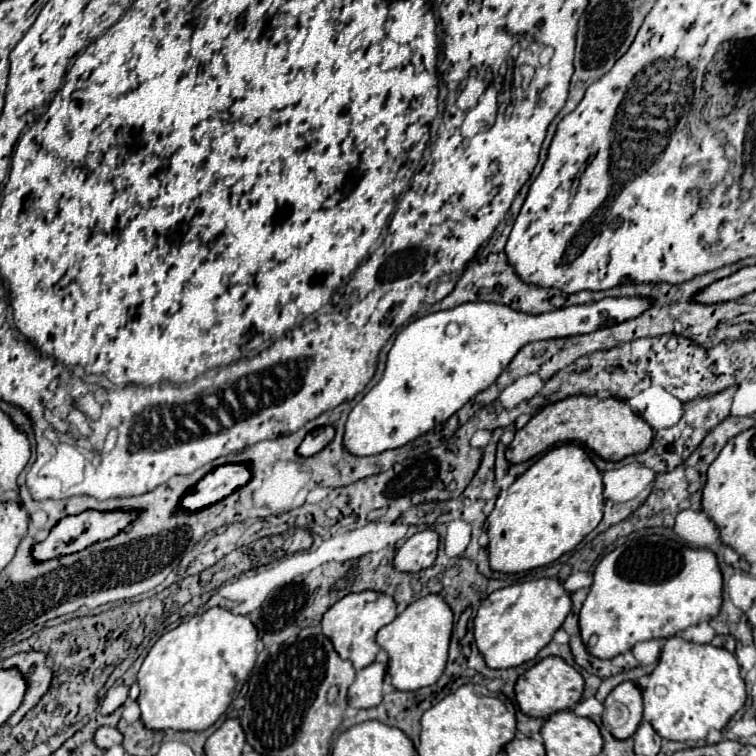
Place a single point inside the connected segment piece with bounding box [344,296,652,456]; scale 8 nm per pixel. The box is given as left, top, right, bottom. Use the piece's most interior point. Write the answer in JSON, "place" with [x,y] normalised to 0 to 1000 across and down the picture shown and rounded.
{"place":[578,480]}

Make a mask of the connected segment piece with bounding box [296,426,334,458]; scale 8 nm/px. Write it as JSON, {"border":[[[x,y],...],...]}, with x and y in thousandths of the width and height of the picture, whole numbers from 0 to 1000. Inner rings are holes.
{"border":[[[426,563],[426,566],[418,566],[413,571],[405,574],[405,579],[397,585],[394,590],[394,603],[415,603],[418,598],[429,595],[442,579],[442,566],[439,563]]]}

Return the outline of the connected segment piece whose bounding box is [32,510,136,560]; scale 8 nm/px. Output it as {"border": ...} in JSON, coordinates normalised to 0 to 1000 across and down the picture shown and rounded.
{"border":[[[116,675],[108,677],[103,683],[87,683],[85,688],[79,688],[63,706],[61,714],[50,717],[42,722],[42,735],[48,735],[48,741],[66,741],[74,735],[87,735],[87,733],[98,733],[111,728],[114,722],[132,717],[132,714],[143,714],[148,709],[153,709],[156,704],[161,704],[167,698],[169,690],[175,690],[180,685],[177,677],[127,677],[127,675]]]}

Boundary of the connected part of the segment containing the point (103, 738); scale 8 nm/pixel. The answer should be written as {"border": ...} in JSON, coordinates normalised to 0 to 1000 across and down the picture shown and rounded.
{"border":[[[135,960],[127,966],[127,974],[124,974],[124,981],[130,989],[135,992],[143,992],[153,984],[161,984],[161,971],[156,968],[156,963],[146,963],[146,960]]]}

